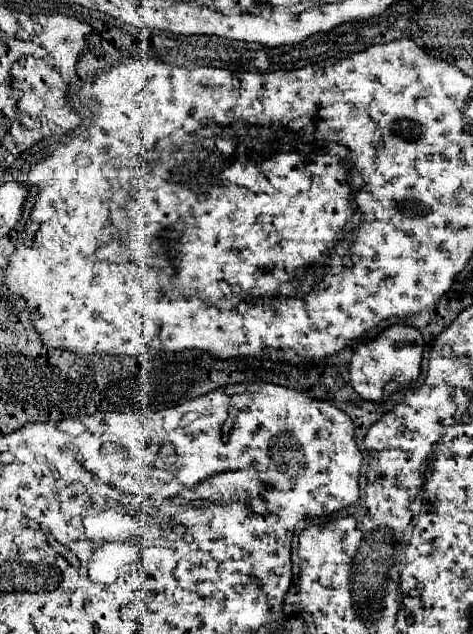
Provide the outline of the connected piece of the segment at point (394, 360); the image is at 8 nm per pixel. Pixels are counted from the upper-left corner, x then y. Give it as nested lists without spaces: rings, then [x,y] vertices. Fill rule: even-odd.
[[[403,323],[387,327],[373,341],[361,343],[357,347],[351,367],[349,367],[353,389],[367,401],[381,401],[389,381],[397,381],[401,387],[407,387],[421,373],[423,345],[425,343],[423,343],[419,329],[415,329],[411,325],[403,325]]]

